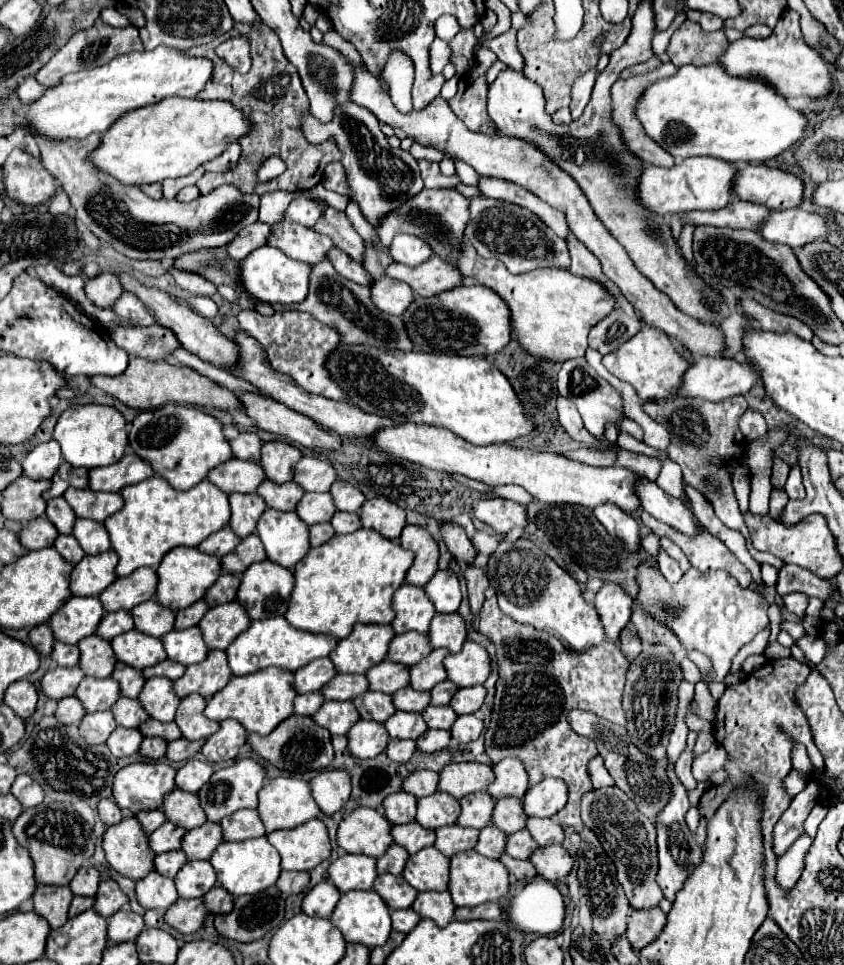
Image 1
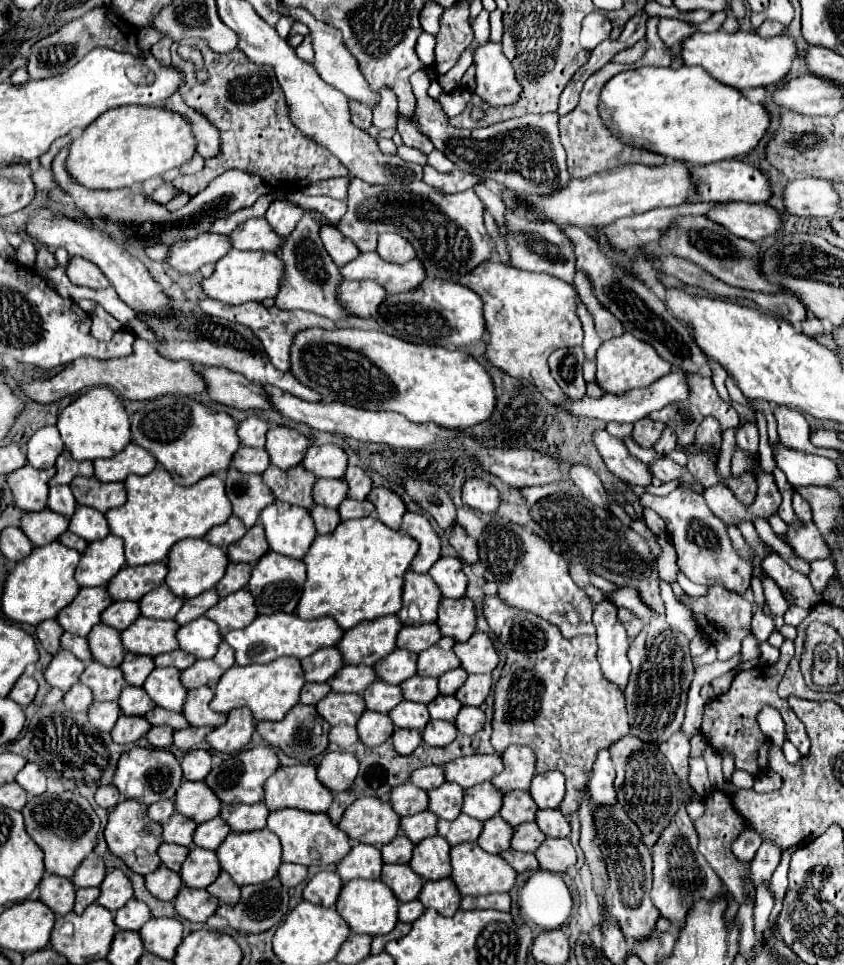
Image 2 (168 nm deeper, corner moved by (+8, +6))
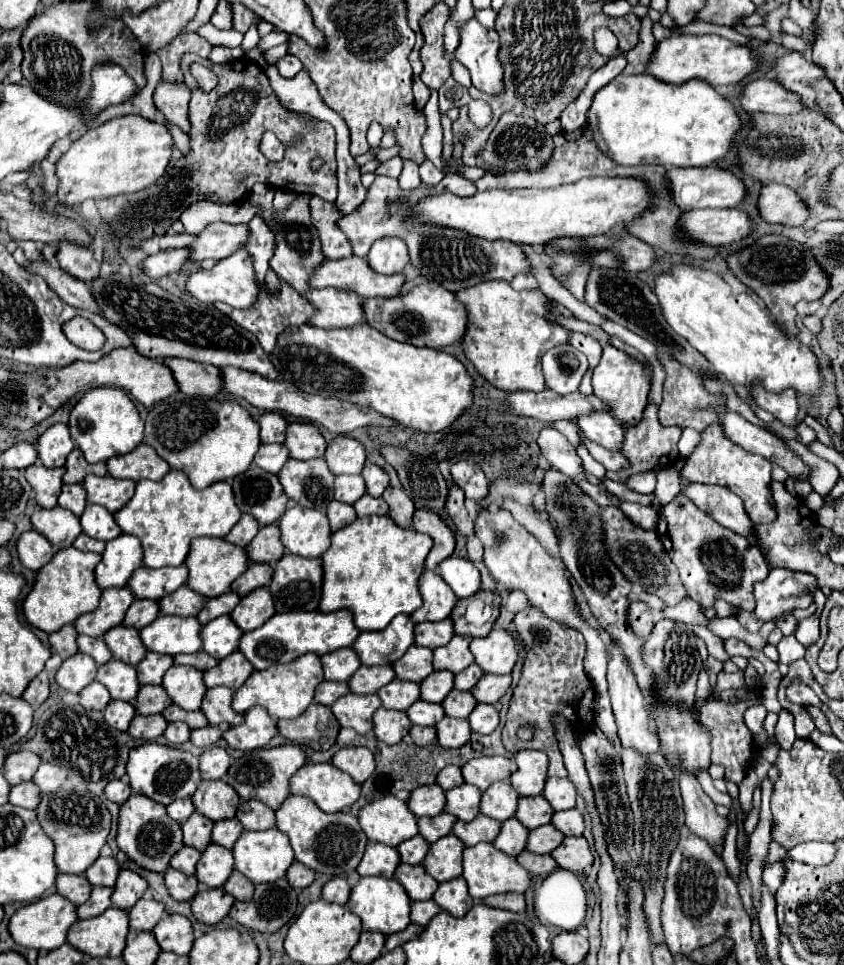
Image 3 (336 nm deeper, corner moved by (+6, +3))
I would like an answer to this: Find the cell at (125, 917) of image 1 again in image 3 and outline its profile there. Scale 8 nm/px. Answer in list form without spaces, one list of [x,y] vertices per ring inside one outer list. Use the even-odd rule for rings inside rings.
[[[139,899],[139,903],[129,911],[131,927],[137,931],[153,931],[159,919],[165,915],[165,905],[155,899]]]

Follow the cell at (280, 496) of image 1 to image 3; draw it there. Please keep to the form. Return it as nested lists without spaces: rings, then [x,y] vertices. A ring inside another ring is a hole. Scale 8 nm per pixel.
[[[289,459],[279,471],[279,481],[291,501],[311,509],[325,509],[333,501],[335,475],[329,471],[325,459],[297,461]],[[303,483],[303,493],[301,493]]]

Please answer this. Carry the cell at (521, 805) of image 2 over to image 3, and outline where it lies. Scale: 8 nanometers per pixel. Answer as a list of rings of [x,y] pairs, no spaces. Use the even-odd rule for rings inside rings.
[[[537,795],[537,797],[521,797],[515,817],[527,829],[535,829],[539,825],[551,823],[551,815],[553,815],[553,809],[547,803],[547,799],[543,795]]]

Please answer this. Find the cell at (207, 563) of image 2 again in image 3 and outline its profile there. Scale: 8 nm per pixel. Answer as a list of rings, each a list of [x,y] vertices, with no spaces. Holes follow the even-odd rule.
[[[195,539],[191,543],[191,551],[189,557],[185,561],[187,569],[189,569],[189,579],[187,585],[205,595],[207,599],[211,597],[219,597],[223,593],[229,591],[231,583],[243,573],[247,571],[249,559],[247,559],[247,551],[243,551],[243,547],[237,547],[225,539]]]

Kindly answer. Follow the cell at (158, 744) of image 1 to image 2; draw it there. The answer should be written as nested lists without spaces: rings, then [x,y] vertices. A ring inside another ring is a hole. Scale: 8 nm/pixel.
[[[151,726],[151,730],[145,734],[147,742],[153,748],[169,748],[173,742],[173,728],[169,726]]]

